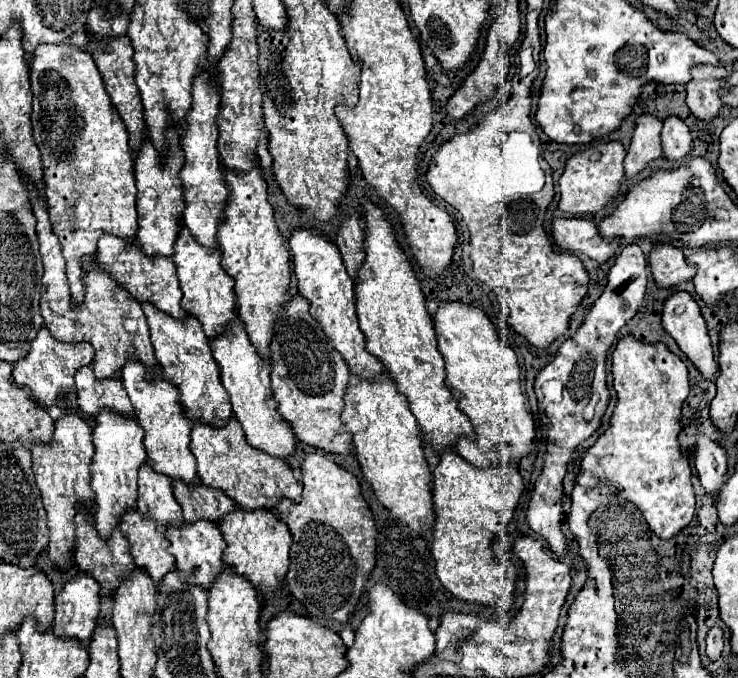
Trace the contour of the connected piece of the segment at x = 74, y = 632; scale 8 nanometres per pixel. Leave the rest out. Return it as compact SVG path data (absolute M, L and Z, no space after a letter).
M80 572L56 596L56 620L52 632L62 638L74 638L88 646L100 614L100 586L90 574Z

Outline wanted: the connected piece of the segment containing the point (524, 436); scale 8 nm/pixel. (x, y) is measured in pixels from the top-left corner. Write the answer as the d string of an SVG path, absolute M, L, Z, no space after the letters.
M462 302L442 304L434 318L434 330L438 336L438 350L446 360L446 384L448 388L452 388L452 394L458 398L460 410L470 418L476 434L474 442L460 440L460 444L456 444L458 456L462 456L476 468L490 468L494 462L514 462L528 456L534 446L536 423L520 386L520 366L512 346L500 340L494 324L480 308Z

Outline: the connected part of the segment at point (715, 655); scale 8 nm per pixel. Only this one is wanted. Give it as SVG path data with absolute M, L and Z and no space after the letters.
M716 626L706 636L706 654L712 662L716 662L722 654L722 630Z

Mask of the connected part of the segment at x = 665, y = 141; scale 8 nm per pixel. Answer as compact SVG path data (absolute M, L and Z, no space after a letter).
M670 116L664 120L662 128L662 148L664 148L664 158L670 162L682 160L692 152L692 134L690 128L676 116Z

